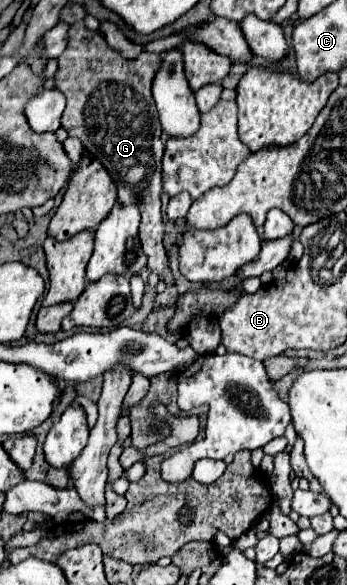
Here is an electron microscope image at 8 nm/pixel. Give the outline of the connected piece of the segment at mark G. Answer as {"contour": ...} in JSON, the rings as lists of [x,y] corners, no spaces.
{"contour":[[[74,22],[68,30],[68,46],[58,56],[54,84],[68,100],[62,114],[62,128],[68,136],[82,140],[84,148],[108,170],[118,188],[118,202],[122,206],[136,204],[140,208],[140,242],[148,256],[150,272],[156,272],[170,286],[174,278],[162,244],[164,224],[160,212],[164,144],[160,140],[162,128],[150,92],[158,62],[160,56],[152,52],[142,52],[132,62],[124,60],[116,50],[110,50],[102,34],[90,32],[84,22]]]}

